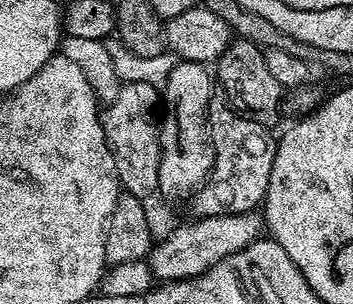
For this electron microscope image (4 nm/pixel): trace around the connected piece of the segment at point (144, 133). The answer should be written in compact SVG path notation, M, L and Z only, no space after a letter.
M144 82L121 86L114 101L101 110L102 126L108 147L116 159L119 186L134 197L149 199L158 193L160 179L160 89Z

